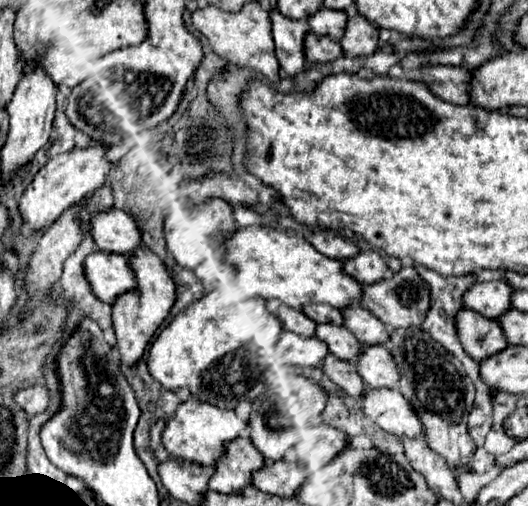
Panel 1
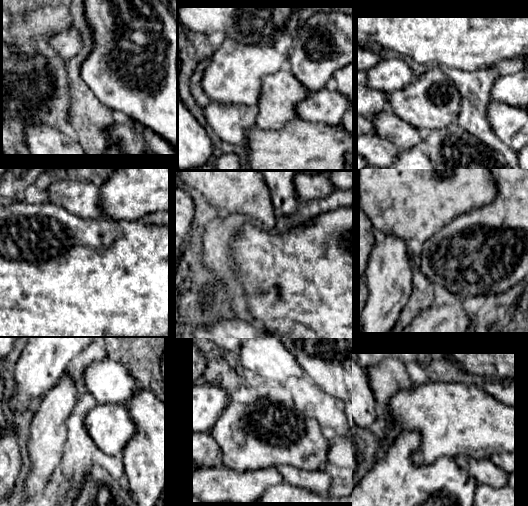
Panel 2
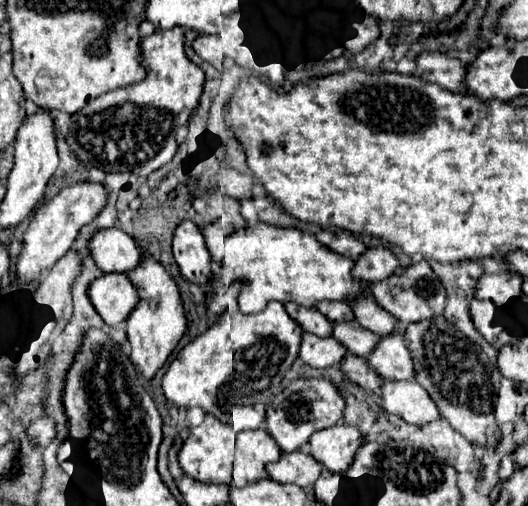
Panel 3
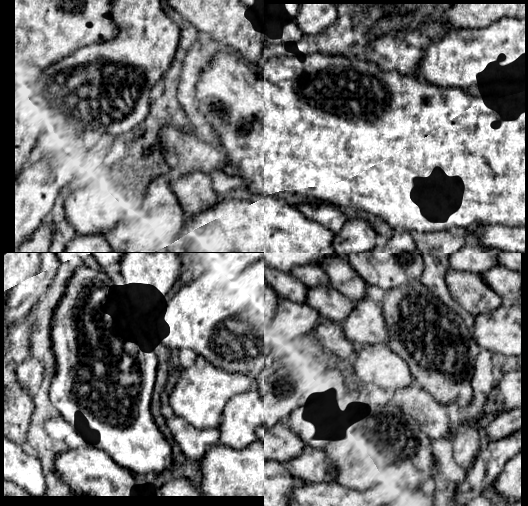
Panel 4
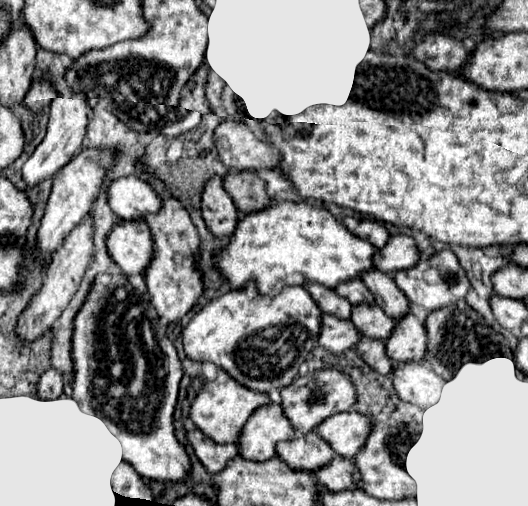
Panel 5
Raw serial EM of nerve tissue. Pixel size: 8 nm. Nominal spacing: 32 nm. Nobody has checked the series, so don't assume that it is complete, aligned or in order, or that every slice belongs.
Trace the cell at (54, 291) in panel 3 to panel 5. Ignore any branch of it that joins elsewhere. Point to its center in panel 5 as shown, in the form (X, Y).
(68, 267)

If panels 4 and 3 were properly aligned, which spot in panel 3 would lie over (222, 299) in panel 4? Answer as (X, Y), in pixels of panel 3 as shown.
(224, 358)

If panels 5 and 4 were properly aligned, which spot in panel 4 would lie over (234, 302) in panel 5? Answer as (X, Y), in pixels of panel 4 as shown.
(208, 285)

